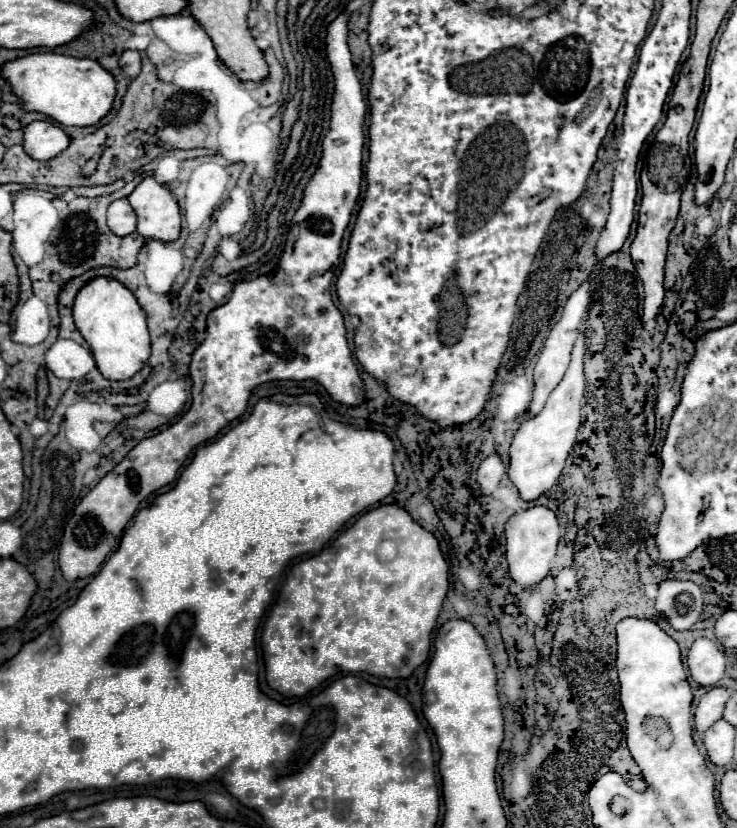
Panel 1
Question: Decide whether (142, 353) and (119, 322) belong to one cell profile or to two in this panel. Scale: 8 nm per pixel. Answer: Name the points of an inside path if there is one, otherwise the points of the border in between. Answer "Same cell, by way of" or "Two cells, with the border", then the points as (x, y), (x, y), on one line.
Same cell, by way of (125, 338)

